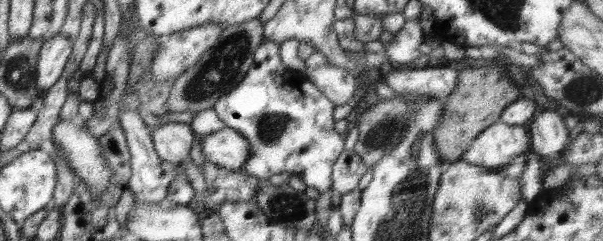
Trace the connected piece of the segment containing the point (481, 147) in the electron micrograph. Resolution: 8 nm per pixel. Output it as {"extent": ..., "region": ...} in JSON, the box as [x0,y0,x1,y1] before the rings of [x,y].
{"extent":[461,120,530,169],"region":[[[498,120],[493,125],[484,129],[469,144],[467,150],[463,152],[461,160],[473,165],[479,165],[491,169],[504,169],[513,161],[513,158],[527,152],[530,149],[530,139],[523,126],[512,126]]]}

